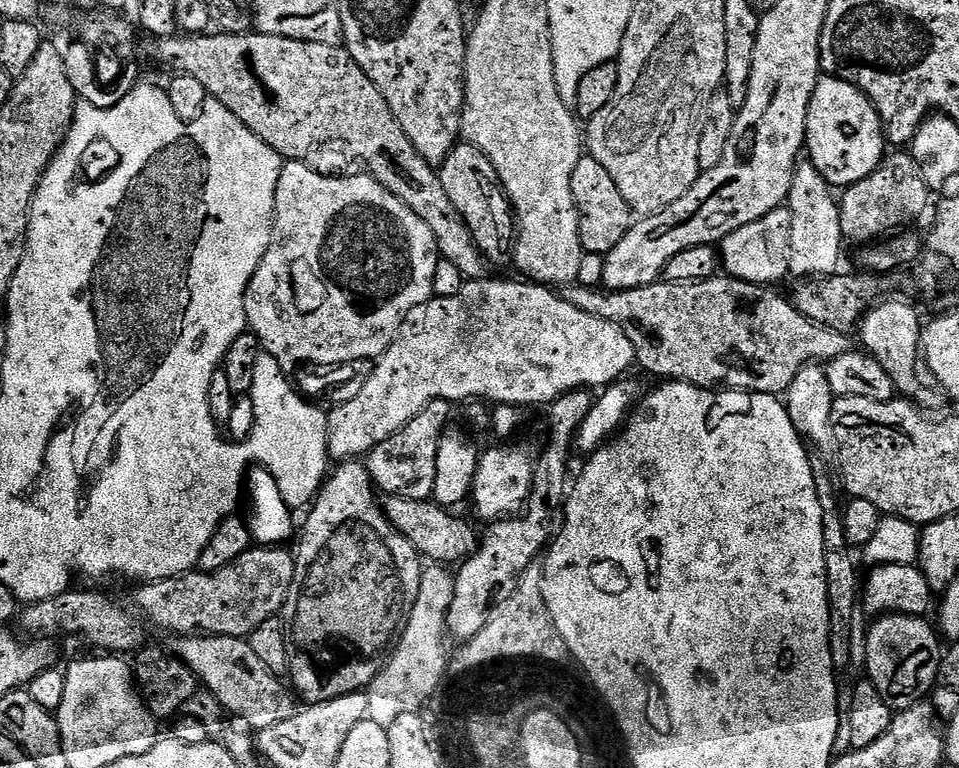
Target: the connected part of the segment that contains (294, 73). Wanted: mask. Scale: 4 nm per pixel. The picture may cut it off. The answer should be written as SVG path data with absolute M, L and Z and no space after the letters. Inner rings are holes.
M220 30L217 33L217 36L212 36L213 34L173 34L165 36L159 41L160 52L168 59L170 67L177 68L174 69L177 73L192 75L202 82L202 86L205 87L207 95L211 99L216 100L222 106L226 106L226 110L233 112L254 135L262 138L262 142L269 144L285 161L301 160L303 164L308 164L315 172L320 172L323 176L364 173L373 176L379 184L390 189L399 200L406 202L406 206L410 206L410 210L414 210L414 214L418 214L418 218L422 218L422 222L426 222L426 226L430 226L430 230L436 236L437 253L443 259L453 262L454 266L463 272L465 279L483 279L485 277L484 266L486 267L486 259L483 253L480 252L478 245L475 244L475 239L471 236L471 232L467 228L462 214L459 213L459 210L451 202L447 191L443 189L437 169L433 165L427 164L422 158L422 154L418 154L414 142L410 142L410 138L406 138L406 130L402 130L402 126L398 126L398 122L394 118L394 114L390 110L386 98L378 90L378 86L374 86L374 82L364 73L362 66L350 55L347 47L340 44L302 42L301 40L291 40L290 38L282 38L281 36L262 36L259 34L249 34L248 32L225 32Z

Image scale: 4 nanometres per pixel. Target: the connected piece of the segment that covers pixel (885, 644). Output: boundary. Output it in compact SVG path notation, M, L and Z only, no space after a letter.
M884 614L877 620L880 621L868 632L868 649L864 652L868 659L867 679L893 710L927 701L940 678L942 644L940 648L937 629L933 625L932 629L924 616Z

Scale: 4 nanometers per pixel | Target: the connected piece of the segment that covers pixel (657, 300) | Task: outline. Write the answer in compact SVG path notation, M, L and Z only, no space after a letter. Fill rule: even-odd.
M713 274L709 280L668 280L621 292L610 292L600 286L580 287L565 287L562 292L564 300L586 314L617 324L636 347L639 367L644 367L652 376L664 376L660 378L668 380L784 394L794 378L798 378L798 370L808 364L833 360L850 350L849 333L815 324L794 307L787 295L779 296L775 287L751 284L727 274Z

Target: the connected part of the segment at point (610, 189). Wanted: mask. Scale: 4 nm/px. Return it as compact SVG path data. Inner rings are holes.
M591 154L581 155L578 166L574 166L572 175L572 193L576 203L576 213L580 216L580 237L585 253L600 252L606 254L622 242L628 229L634 223L634 213L629 208L626 198L622 198L622 190L610 178L610 170L602 166Z

